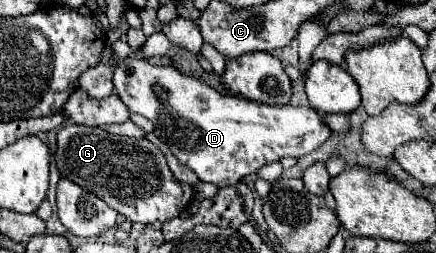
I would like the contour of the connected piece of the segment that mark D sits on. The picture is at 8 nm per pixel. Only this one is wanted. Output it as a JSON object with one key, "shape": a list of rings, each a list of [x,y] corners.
{"shape":[[[125,58],[115,68],[113,84],[131,112],[153,122],[157,138],[171,154],[191,168],[201,182],[217,188],[237,184],[267,162],[279,162],[285,156],[301,158],[331,136],[323,118],[309,106],[265,106],[223,96],[199,78],[183,76],[173,66],[151,66],[143,58]]]}

